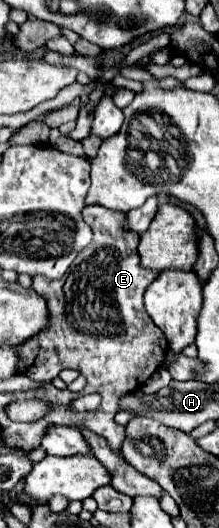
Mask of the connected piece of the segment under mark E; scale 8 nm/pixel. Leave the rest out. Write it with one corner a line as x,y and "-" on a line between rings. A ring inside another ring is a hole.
87,205
83,219
93,229
93,241
79,253
67,275
59,281
33,277
33,289
47,299
49,327
21,347
19,373
33,381
51,381
61,369
75,369
87,377
87,387
81,393
99,393
103,403
97,411
87,413
87,429
103,437
111,451
121,453
125,425
115,423
119,401
127,393
141,388
157,371
167,353
165,333
151,321
143,307
145,289
159,273
147,271
139,263
139,235
125,227
127,213
113,211
101,205
-
97,329
121,329
113,335
101,335

